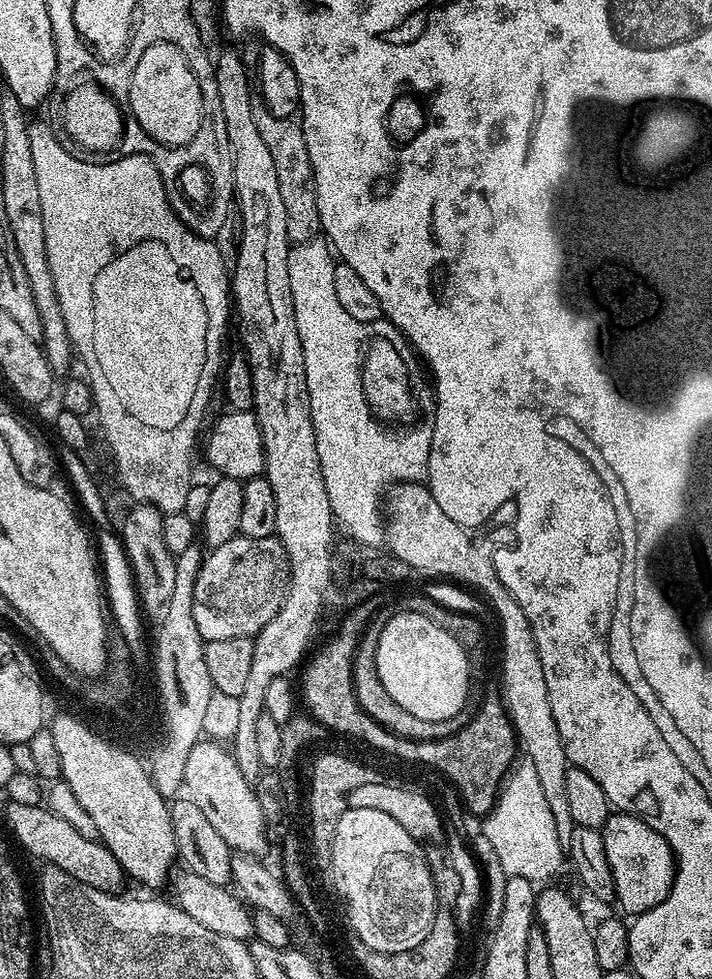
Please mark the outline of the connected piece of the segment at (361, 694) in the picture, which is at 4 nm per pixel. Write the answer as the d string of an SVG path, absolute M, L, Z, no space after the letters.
M365 631L360 638L360 644L356 647L356 654L352 661L354 690L358 698L358 706L362 706L362 710L366 714L370 714L370 718L374 718L374 722L378 722L386 730L393 732L395 736L404 736L407 740L441 740L462 730L462 726L470 723L473 709L468 706L461 707L460 712L450 718L444 716L442 722L426 722L426 718L422 718L418 714L406 714L406 710L402 710L402 706L398 706L398 702L394 702L394 698L390 698L386 694L376 673L376 637L375 631Z

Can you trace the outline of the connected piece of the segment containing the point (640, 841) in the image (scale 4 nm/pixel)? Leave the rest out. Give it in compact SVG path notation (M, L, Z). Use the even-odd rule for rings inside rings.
M613 811L600 832L602 842L606 846L606 860L610 862L610 872L614 882L615 903L620 903L624 912L629 912L629 917L641 916L646 910L654 910L668 897L672 889L672 880L676 877L676 857L672 855L672 848L648 823L639 816L632 816L629 812Z

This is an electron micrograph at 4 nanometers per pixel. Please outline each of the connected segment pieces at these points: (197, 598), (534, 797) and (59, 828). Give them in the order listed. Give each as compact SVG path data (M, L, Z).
M275 535L266 538L250 538L235 536L230 542L211 549L204 557L204 565L198 574L198 582L194 586L194 626L198 626L198 634L205 640L218 638L255 638L278 614L288 592L288 555Z
M527 758L521 759L509 771L500 795L496 797L496 805L483 817L482 824L482 834L490 838L490 846L494 846L498 862L502 862L505 877L517 876L541 882L550 879L566 864L566 849L558 842L558 826L554 826L554 814L550 814L550 806L538 783L538 774Z
M9 803L8 828L16 835L16 840L32 856L45 860L45 865L66 870L70 878L78 878L78 882L86 882L86 886L94 886L94 890L102 890L113 894L119 893L126 881L124 867L114 854L99 839L91 840L86 834L78 834L66 818L58 818L46 806L22 806Z

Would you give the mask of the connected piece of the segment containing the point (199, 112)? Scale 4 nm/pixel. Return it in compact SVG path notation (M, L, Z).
M156 41L148 46L140 56L136 68L132 72L129 87L127 107L130 106L131 117L139 126L159 145L175 147L187 145L201 124L203 116L201 87L198 86L197 76L190 70L189 62L185 55L178 50L178 46L168 41Z

